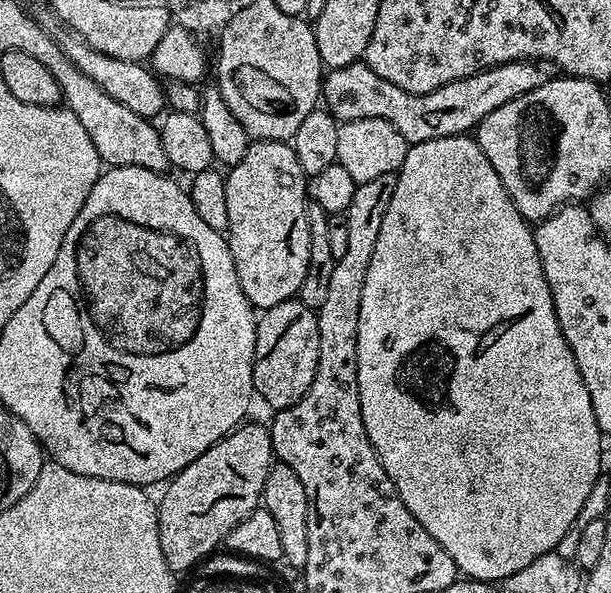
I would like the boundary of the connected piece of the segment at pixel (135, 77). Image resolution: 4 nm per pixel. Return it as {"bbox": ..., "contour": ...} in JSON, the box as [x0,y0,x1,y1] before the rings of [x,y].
{"bbox":[57,29,167,120],"contour":[[[64,29],[62,33],[63,35],[58,35],[57,41],[65,56],[69,56],[69,60],[73,60],[73,64],[77,64],[77,68],[81,68],[81,72],[85,72],[89,80],[93,80],[93,84],[105,88],[105,92],[109,92],[113,100],[125,104],[125,108],[130,108],[137,112],[137,116],[148,120],[158,119],[164,113],[167,106],[167,98],[163,95],[164,83],[144,63],[113,60],[113,56],[105,56],[89,48],[89,44],[85,44],[85,40],[81,40],[81,36],[73,31]]]}

